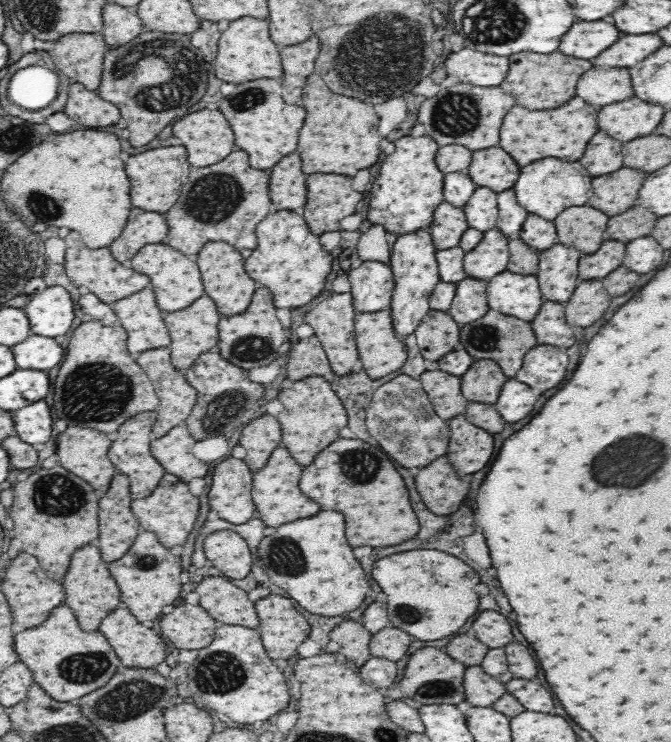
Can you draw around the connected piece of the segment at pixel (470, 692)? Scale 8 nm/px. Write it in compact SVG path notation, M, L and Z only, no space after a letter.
M480 665L465 667L462 685L464 700L473 707L492 707L507 693L504 683L490 676Z

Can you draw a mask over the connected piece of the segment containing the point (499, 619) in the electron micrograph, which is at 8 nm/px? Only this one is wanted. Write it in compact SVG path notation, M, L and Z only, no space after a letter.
M492 610L480 612L478 618L472 622L472 630L480 638L480 642L489 648L502 648L512 638L512 628L508 620Z

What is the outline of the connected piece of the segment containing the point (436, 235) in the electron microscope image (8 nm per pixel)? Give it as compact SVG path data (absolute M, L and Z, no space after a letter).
M444 201L434 210L428 231L434 246L441 251L458 247L462 234L468 227L463 208Z

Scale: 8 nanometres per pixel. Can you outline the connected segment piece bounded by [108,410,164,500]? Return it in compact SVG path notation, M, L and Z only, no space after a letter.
M154 410L144 411L138 416L132 416L130 420L126 420L126 424L122 424L122 428L118 428L118 438L112 442L110 452L108 452L114 466L130 478L130 494L134 500L150 496L164 476L164 468L150 454L150 434L156 419L157 414Z

